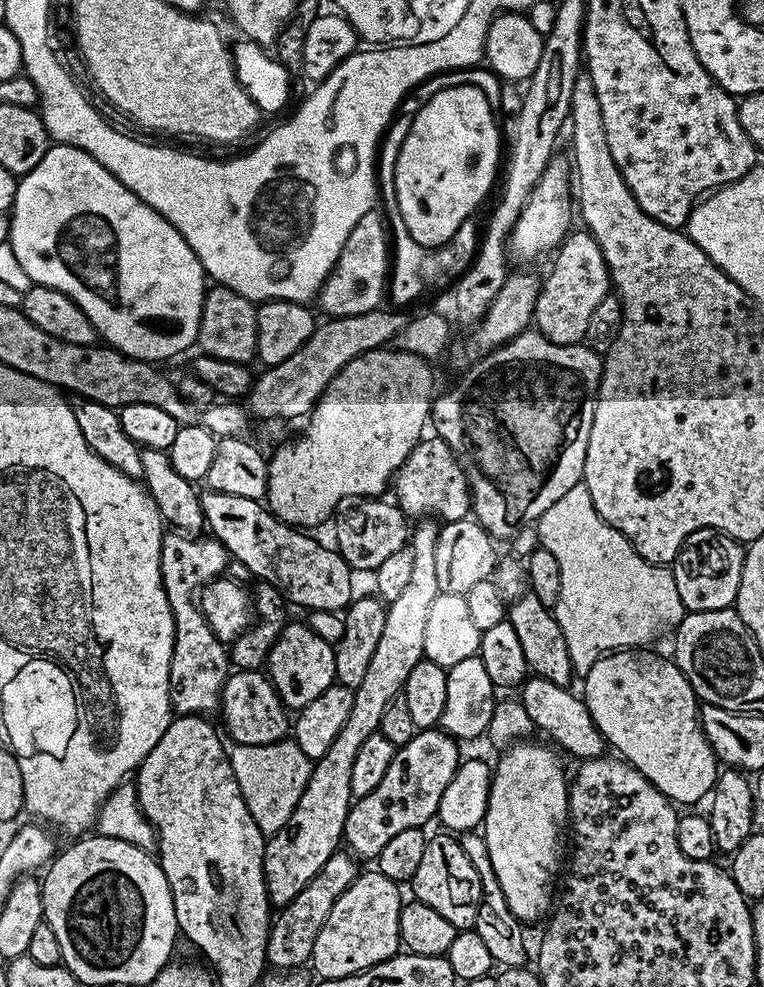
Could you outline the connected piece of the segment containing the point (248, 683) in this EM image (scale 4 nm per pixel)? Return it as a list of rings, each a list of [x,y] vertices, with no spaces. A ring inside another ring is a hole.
[[[233,671],[220,691],[218,716],[224,719],[223,731],[233,745],[266,746],[285,739],[290,732],[290,712],[280,701],[276,687],[263,671]]]

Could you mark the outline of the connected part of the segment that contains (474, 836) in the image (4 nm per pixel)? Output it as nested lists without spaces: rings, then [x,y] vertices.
[[[473,830],[463,833],[459,837],[462,850],[466,850],[466,858],[470,858],[474,870],[478,870],[478,878],[482,886],[480,905],[476,915],[476,927],[474,931],[478,938],[490,949],[490,958],[497,965],[505,968],[525,967],[528,956],[528,948],[524,945],[525,925],[510,910],[506,898],[502,894],[502,886],[498,886],[498,878],[494,874],[494,866],[490,866],[490,850],[486,850],[486,842],[479,831]]]

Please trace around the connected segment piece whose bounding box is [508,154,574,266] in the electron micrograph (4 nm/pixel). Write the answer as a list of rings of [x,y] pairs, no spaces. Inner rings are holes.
[[[560,154],[553,155],[546,170],[542,170],[542,178],[538,178],[526,206],[520,211],[518,222],[512,228],[508,251],[513,261],[521,260],[524,263],[521,265],[531,265],[528,264],[531,260],[536,260],[547,252],[555,253],[573,227],[571,224],[572,216],[574,220],[574,192],[570,187],[570,164],[565,157],[564,160]]]

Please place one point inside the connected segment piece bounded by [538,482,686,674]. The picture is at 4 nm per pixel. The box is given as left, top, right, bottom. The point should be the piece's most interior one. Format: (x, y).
(611, 598)

